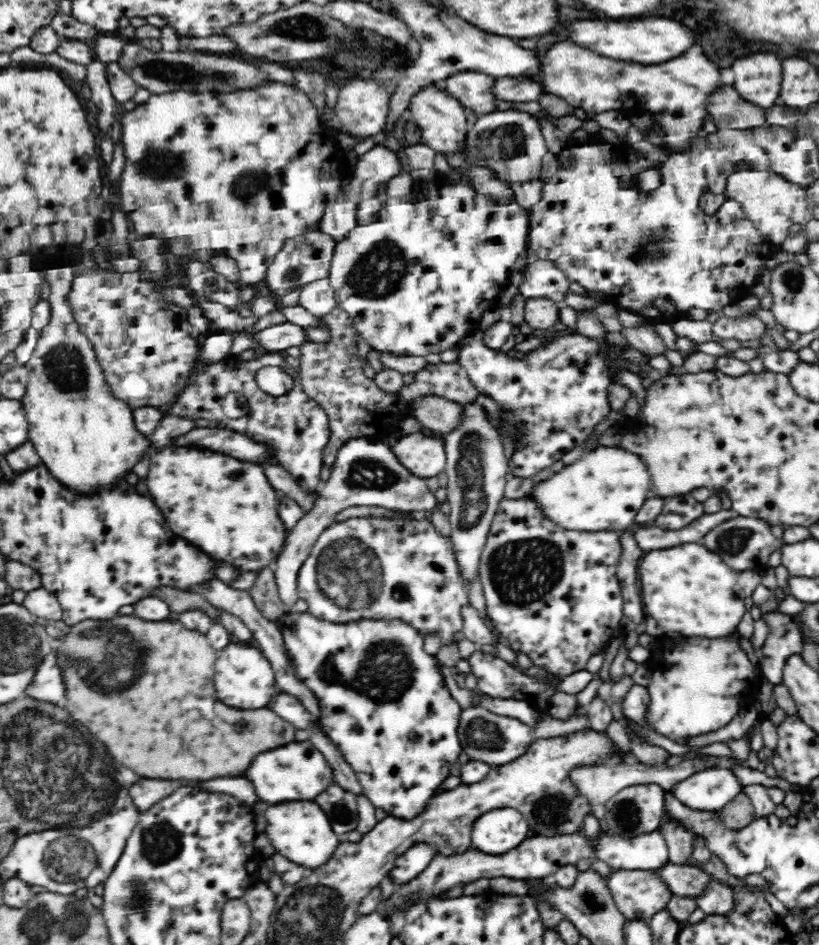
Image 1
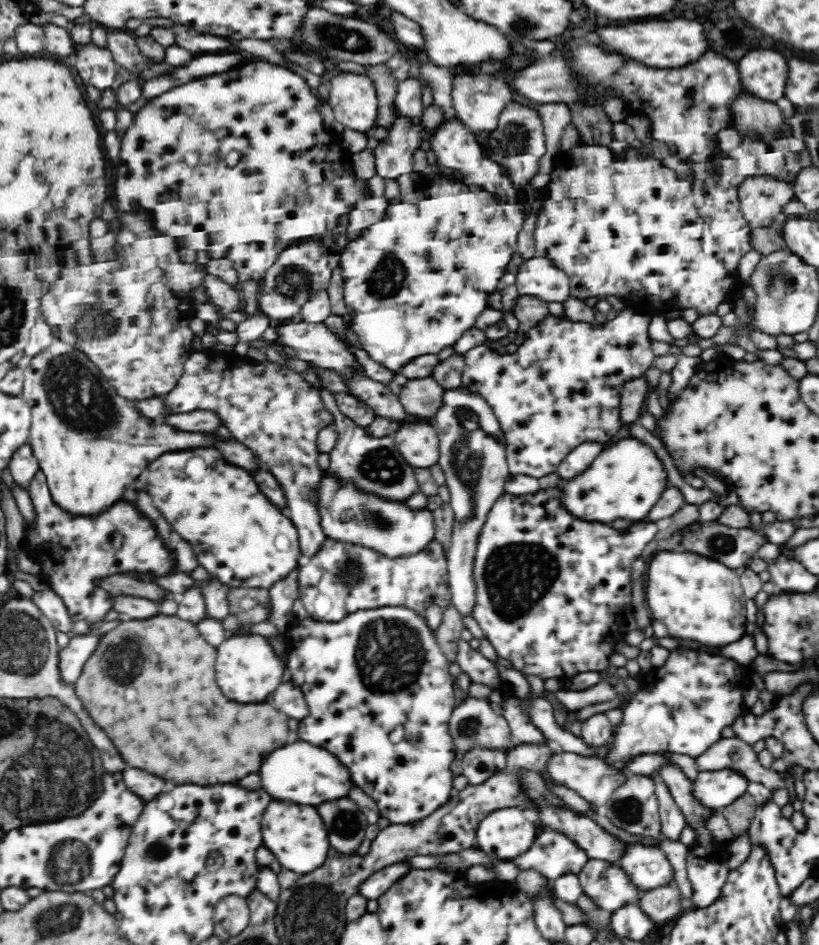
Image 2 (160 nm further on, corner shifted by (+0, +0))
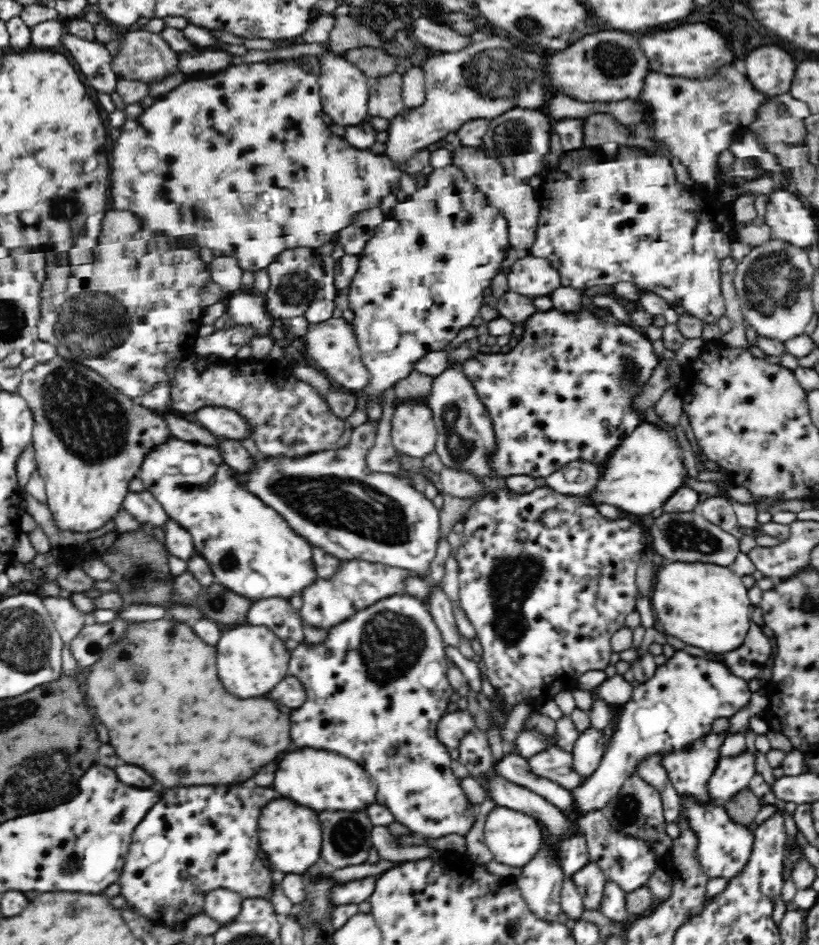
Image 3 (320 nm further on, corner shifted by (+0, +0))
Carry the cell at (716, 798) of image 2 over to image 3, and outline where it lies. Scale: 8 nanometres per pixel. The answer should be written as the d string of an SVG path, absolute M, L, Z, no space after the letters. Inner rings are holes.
M748 748L736 756L720 757L712 776L708 779L708 792L714 802L721 804L730 800L742 788L748 787L756 773L756 752Z

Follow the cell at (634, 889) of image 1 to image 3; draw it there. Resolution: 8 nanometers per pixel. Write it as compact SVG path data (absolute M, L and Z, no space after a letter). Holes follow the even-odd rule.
M592 862L584 866L570 877L582 896L583 905L588 910L598 910L602 900L602 890L607 878L602 869Z

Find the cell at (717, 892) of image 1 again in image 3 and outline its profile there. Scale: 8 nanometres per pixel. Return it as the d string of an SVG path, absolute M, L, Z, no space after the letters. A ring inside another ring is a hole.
M686 797L681 799L680 804L689 825L699 836L698 861L709 878L731 879L738 876L750 862L755 839L754 830L750 829L748 825L734 822L721 804L710 803L706 806L705 811L702 806L696 806L692 799L686 799Z

